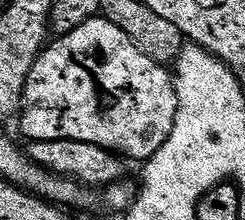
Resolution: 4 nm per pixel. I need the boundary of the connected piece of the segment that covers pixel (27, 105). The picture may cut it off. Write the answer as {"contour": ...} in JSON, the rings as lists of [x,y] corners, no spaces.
{"contour":[[[104,18],[83,22],[83,26],[58,35],[56,39],[33,63],[25,83],[19,121],[26,141],[74,140],[105,148],[126,161],[144,162],[152,158],[155,150],[167,142],[171,126],[175,126],[177,95],[170,69],[147,58],[147,54],[143,54],[143,50],[139,50],[123,30],[119,30],[119,26]]]}

